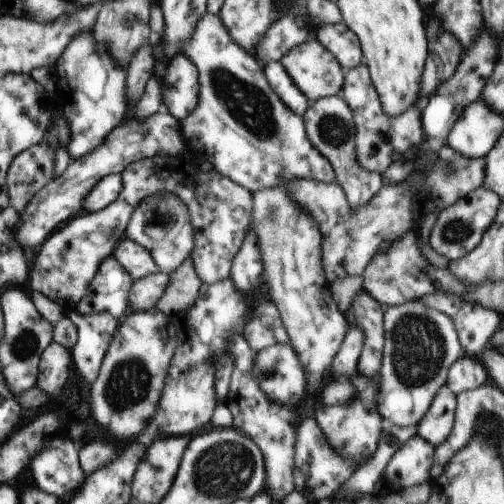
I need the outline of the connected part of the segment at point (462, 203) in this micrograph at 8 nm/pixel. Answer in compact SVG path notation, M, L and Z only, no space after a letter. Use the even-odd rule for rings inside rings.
M478 187L458 202L442 209L436 219L436 226L429 234L430 246L446 258L446 261L458 260L472 252L482 240L484 233L492 226L499 204L500 196L486 187Z

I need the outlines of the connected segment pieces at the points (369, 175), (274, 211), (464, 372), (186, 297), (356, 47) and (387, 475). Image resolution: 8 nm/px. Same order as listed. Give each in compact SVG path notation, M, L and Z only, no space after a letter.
M336 96L321 98L310 103L303 114L310 142L328 160L334 169L336 182L344 189L352 208L359 208L372 200L384 186L380 173L366 170L358 161L356 154L356 125L352 109L344 99Z
M281 183L277 187L262 189L254 193L254 216L251 218L251 226L257 234L262 253L264 267L262 281L265 282L269 290L270 302L274 303L279 310L288 333L287 339L303 366L307 378L307 391L305 392L320 394L324 374L330 368L350 325L345 317L346 314L339 310L336 302L330 296L330 290L328 290L328 281L321 261L322 238L320 238L318 225L310 215L305 213L303 208L300 208L290 198L287 187Z
M462 354L448 371L446 386L455 394L471 391L490 383L486 367L478 360Z
M188 257L170 274L170 282L162 299L155 306L164 314L174 317L180 311L190 308L198 298L198 291L203 285L196 274L193 260Z
M344 22L322 25L316 28L314 37L333 54L344 72L364 62L360 41Z
M420 435L408 439L388 461L383 477L399 489L432 484L430 468L434 462L435 448Z

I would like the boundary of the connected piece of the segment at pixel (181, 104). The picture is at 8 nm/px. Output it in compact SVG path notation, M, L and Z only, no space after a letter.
M182 53L174 56L160 80L164 109L180 121L199 103L199 72L194 63Z

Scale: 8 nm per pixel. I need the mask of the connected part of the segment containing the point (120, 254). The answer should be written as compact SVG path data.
M126 237L117 244L112 255L134 281L160 272L152 255L142 245Z

